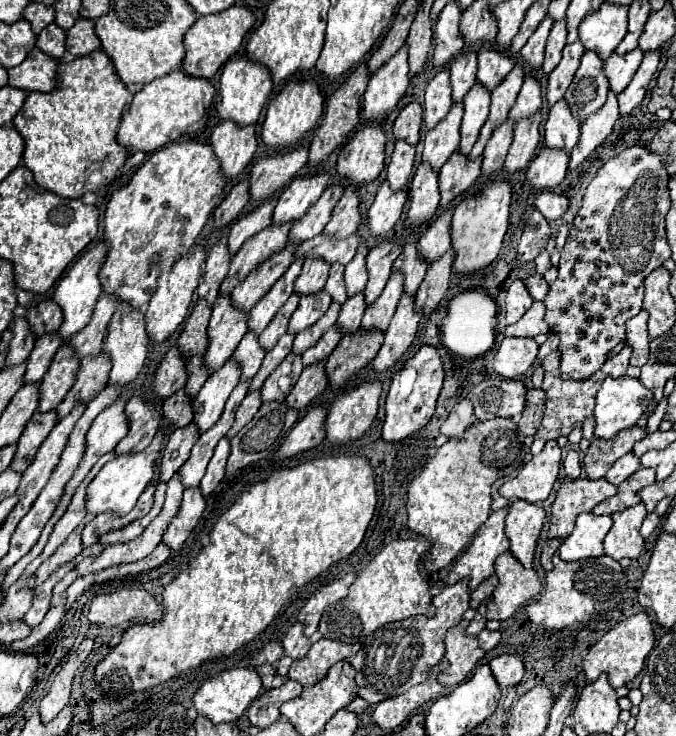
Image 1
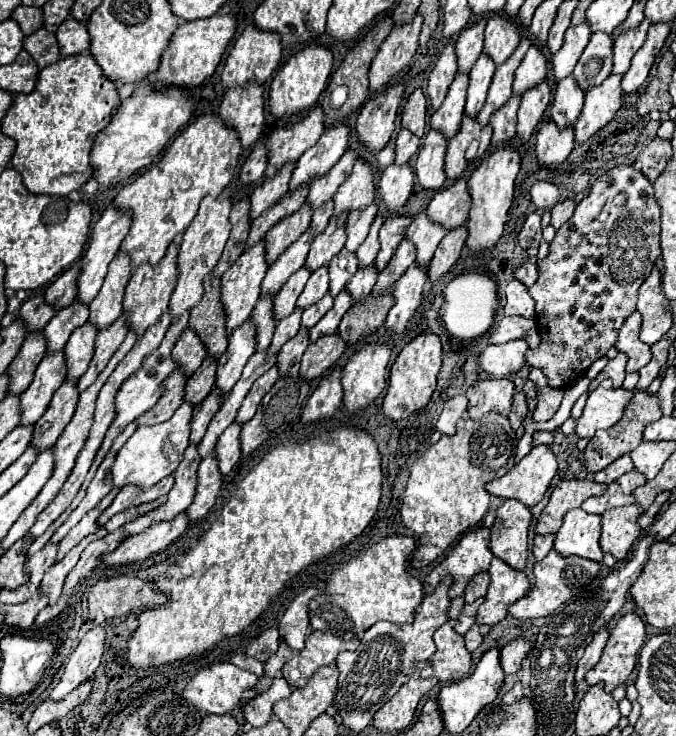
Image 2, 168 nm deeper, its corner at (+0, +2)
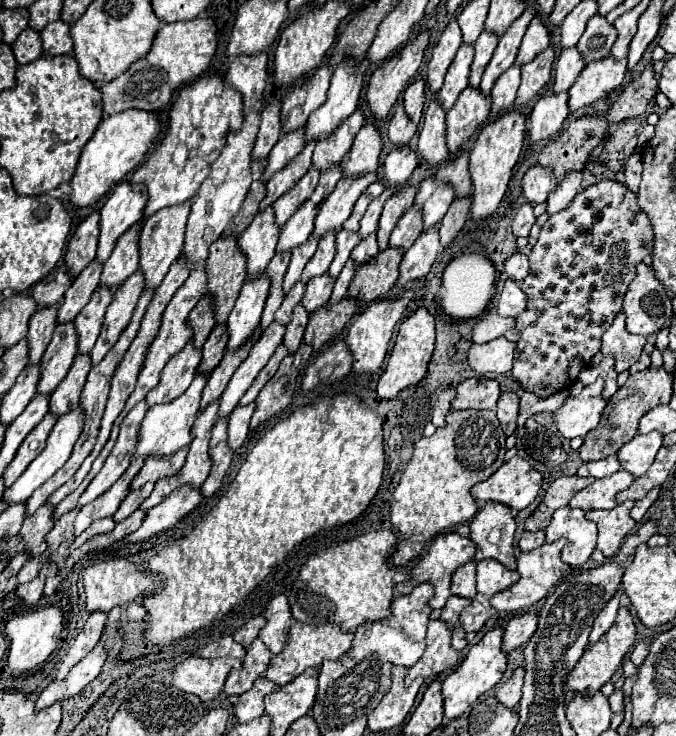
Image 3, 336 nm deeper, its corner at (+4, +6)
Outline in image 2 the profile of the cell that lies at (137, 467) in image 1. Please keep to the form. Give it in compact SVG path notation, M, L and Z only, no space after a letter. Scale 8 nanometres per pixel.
M184 402L170 420L156 424L156 426L140 426L130 440L122 446L118 452L114 466L112 466L112 478L114 478L114 488L122 488L128 484L136 484L142 490L158 484L164 476L172 474L178 464L184 458L184 450L190 444L190 420L192 420L192 410L194 406L190 402Z

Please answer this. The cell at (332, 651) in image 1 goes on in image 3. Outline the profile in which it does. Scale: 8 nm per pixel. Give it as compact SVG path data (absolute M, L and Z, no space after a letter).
M294 622L292 628L290 628L290 640L288 640L284 652L276 654L270 660L270 666L266 670L266 678L272 680L272 682L276 682L278 686L284 686L284 684L292 682L296 676L300 676L306 668L320 666L322 660L336 660L338 656L342 656L350 648L352 638L354 638L354 634L342 632L338 624L320 624L320 626L314 626L314 624Z

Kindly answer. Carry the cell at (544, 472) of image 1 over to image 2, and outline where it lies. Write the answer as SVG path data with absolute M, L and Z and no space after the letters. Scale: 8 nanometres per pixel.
M536 446L508 474L486 484L488 494L498 498L514 498L524 506L536 506L558 470L556 456L548 446Z

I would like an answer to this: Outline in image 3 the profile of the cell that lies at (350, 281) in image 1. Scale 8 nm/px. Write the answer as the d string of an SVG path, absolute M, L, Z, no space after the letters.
M386 188L376 200L372 200L372 204L368 206L368 210L366 210L364 218L362 218L360 230L358 230L360 238L368 238L372 232L376 232L376 228L378 228L378 218L380 218L380 212L382 212L382 206L384 206L384 202L386 202L392 194L394 194L392 188Z

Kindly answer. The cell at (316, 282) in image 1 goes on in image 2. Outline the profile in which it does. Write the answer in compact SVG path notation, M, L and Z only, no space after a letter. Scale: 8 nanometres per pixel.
M332 216L328 226L320 236L314 238L310 246L310 254L306 258L306 266L310 270L316 270L324 264L328 264L344 246L346 240L346 218L344 216Z

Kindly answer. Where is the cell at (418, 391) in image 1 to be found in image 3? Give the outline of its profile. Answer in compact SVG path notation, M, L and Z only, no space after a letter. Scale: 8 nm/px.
M418 308L410 318L406 318L400 324L388 366L378 382L378 396L384 400L390 400L390 398L396 398L404 388L418 384L428 370L428 362L430 362L432 352L434 352L434 342L436 342L434 318L428 314L426 308Z

